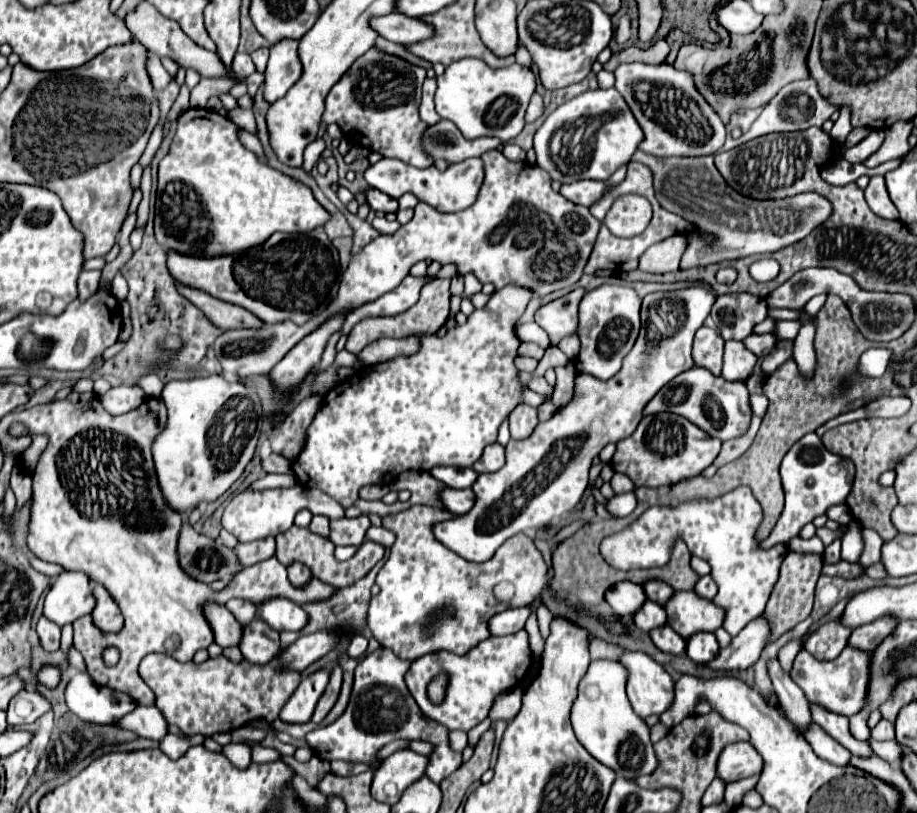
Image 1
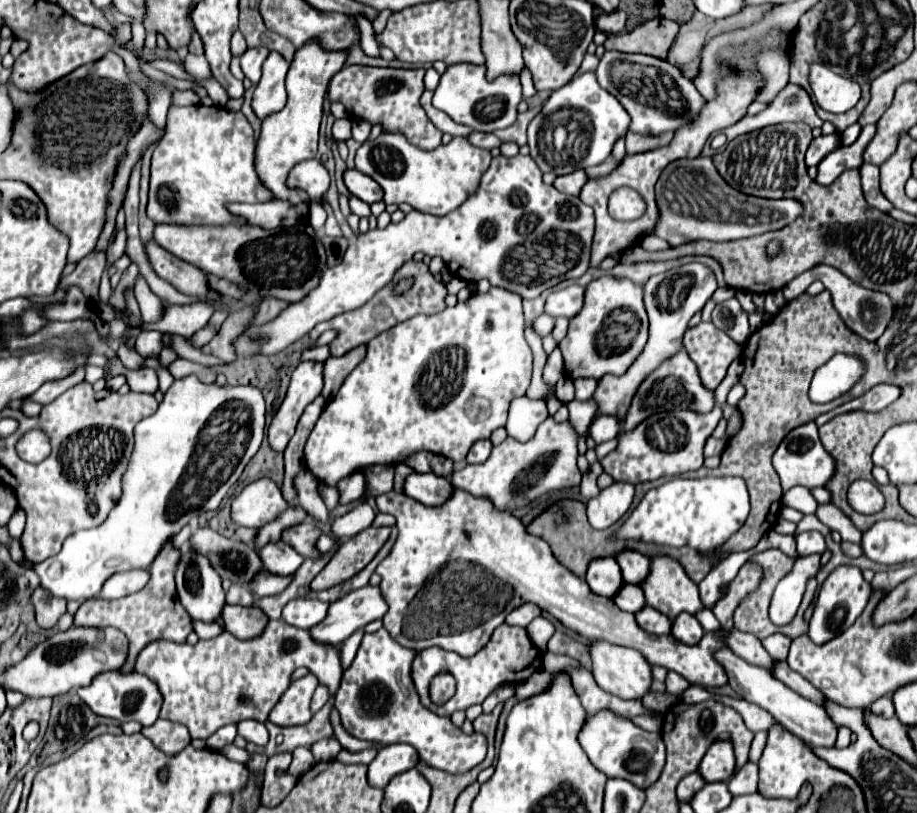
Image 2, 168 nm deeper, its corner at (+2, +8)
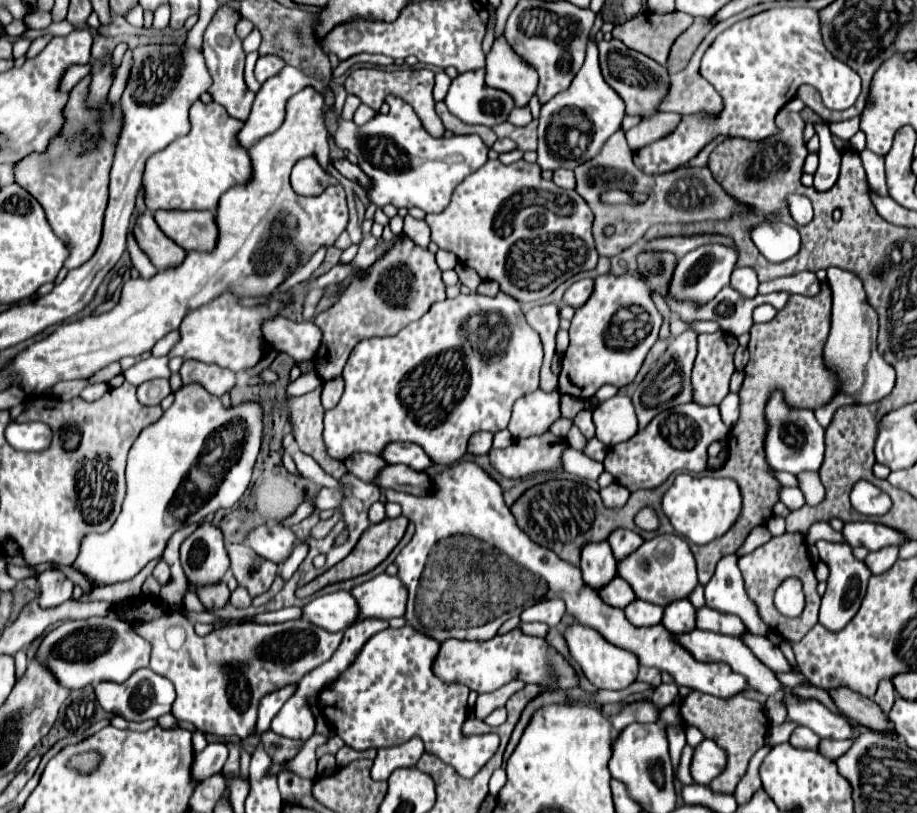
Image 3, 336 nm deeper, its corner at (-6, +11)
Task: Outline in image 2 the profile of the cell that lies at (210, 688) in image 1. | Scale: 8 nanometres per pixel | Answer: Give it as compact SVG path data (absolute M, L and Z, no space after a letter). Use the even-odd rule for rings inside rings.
M269 621L265 633L251 641L241 641L233 637L231 633L223 631L219 637L209 641L199 641L197 645L189 643L171 643L165 639L149 643L137 657L135 671L147 675L163 695L163 707L161 707L161 719L169 719L175 723L181 723L189 729L193 739L207 739L213 735L219 727L229 723L239 723L243 719L255 719L255 721L267 721L271 709L281 699L281 695L287 691L291 683L291 675L297 667L307 667L311 673L317 675L319 683L327 685L331 695L337 691L341 681L341 661L337 655L337 649L331 645L319 645L311 639L309 631L297 629L287 625L285 621Z

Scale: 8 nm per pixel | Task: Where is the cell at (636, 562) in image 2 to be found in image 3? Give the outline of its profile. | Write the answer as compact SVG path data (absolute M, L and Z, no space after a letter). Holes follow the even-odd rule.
M617 528L617 530L613 530L613 532L609 534L607 542L609 542L615 558L621 560L621 558L629 556L635 548L639 548L639 546L643 544L643 538L641 538L637 532L633 532L633 530Z

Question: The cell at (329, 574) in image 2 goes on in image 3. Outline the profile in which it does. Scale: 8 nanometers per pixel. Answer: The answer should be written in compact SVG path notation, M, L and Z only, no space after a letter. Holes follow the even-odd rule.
M399 516L399 518L395 518L395 520L385 518L383 522L369 526L369 528L367 528L367 532L363 532L363 536L361 536L359 544L351 550L351 556L347 556L345 560L341 560L339 564L335 564L335 568L329 568L323 576L317 576L315 580L311 580L311 584L305 584L303 588L299 588L297 598L311 596L311 594L315 594L317 590L321 590L321 588L323 588L323 586L327 586L327 584L341 582L341 580L349 580L349 578L361 576L361 574L367 574L369 570L373 570L375 566L379 566L379 564L381 564L381 562L391 554L391 550L399 544L399 540L403 538L403 534L405 534L405 530L407 530L407 524L409 524L409 520L407 520L405 516Z

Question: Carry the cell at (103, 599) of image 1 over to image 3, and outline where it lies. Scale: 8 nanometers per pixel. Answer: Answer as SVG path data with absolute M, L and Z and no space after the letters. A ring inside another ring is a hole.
M159 562L157 566L155 566L155 570L153 570L153 576L157 578L157 582L163 586L163 584L167 584L169 580L171 580L171 572L169 572L169 566L167 566L167 562Z

